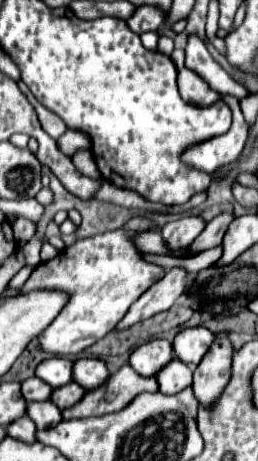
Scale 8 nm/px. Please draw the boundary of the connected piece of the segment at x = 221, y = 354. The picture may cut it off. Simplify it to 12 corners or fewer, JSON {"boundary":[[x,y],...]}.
{"boundary":[[218,334],[194,370],[194,396],[212,408],[230,382],[232,346]]}

